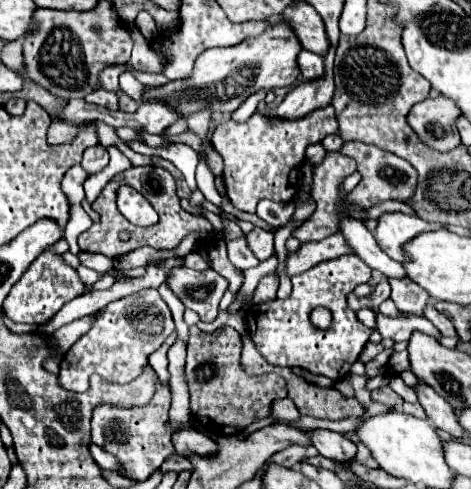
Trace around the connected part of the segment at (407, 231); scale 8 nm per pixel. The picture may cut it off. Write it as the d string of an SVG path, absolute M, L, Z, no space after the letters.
M402 211L382 213L376 219L376 223L378 223L374 229L376 243L380 245L382 251L386 251L396 261L404 261L404 253L402 253L404 241L410 241L412 237L416 237L416 233L440 227L440 225L420 221L420 217L404 215Z

